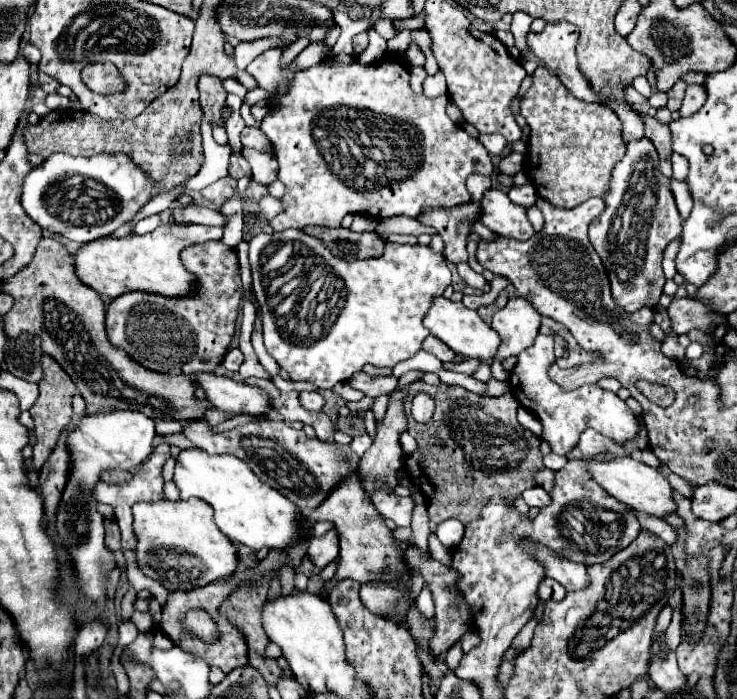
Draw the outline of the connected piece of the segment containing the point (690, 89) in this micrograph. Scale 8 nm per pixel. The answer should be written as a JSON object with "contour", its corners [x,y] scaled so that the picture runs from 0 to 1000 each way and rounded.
{"contour":[[[932,123],[932,132],[929,132],[929,140],[927,140],[927,149],[924,149],[924,157],[921,163],[924,166],[938,166],[943,160],[948,160],[948,155],[959,146],[959,132],[954,123]]]}

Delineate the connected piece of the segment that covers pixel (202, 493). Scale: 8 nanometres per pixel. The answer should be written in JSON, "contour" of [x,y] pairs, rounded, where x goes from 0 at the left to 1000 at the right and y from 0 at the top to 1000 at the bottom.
{"contour":[[[248,644],[240,652],[235,687],[246,701],[246,715],[270,712],[289,727],[297,758],[319,778],[330,778],[341,787],[362,784],[387,790],[419,767],[419,744],[408,730],[379,701],[357,692],[357,687],[319,652],[284,652],[275,644]]]}

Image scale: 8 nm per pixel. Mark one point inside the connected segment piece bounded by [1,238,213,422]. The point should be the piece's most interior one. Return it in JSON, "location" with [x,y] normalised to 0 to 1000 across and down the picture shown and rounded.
{"location":[68,431]}

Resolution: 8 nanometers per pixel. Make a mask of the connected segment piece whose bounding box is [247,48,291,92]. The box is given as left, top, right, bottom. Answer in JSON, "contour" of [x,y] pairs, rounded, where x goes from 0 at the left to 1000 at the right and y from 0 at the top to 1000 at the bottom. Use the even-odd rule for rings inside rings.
{"contour":[[[368,69],[368,72],[357,74],[354,80],[349,80],[335,94],[335,103],[351,117],[354,126],[376,132],[376,126],[384,120],[389,106],[395,106],[395,100],[392,97],[381,97],[379,89],[381,89],[381,72],[379,69]]]}

